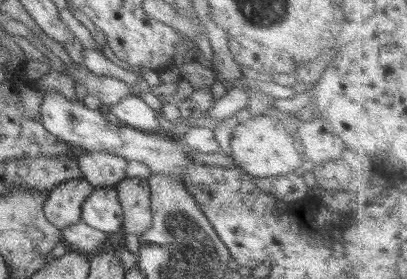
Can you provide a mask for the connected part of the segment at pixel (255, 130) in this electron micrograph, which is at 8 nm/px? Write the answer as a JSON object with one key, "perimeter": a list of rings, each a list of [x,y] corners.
{"perimeter":[[[262,113],[240,122],[232,130],[230,140],[231,153],[235,163],[254,178],[266,178],[286,175],[296,167],[302,167],[305,156],[297,146],[294,137],[289,134],[285,125],[276,117]]]}

